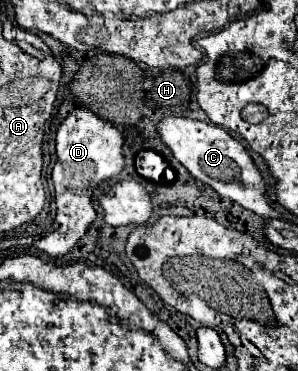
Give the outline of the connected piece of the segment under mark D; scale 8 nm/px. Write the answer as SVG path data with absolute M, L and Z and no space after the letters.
M80 108L70 112L58 126L56 156L58 160L52 168L56 230L48 234L44 240L40 240L41 236L33 242L36 248L48 252L50 256L66 254L84 236L84 232L96 218L96 212L92 206L92 190L100 186L102 182L120 174L120 170L124 168L122 134L118 134L118 130L110 122L98 118L94 112Z

